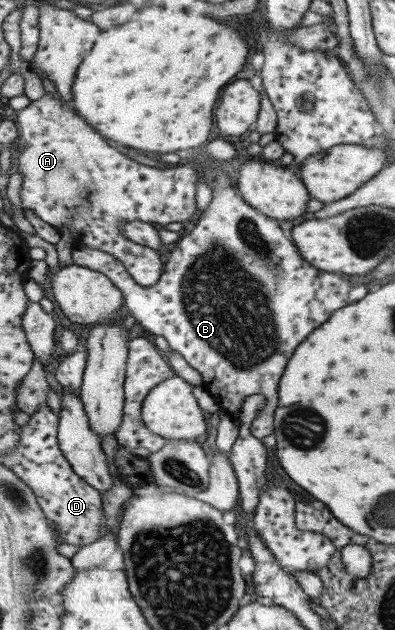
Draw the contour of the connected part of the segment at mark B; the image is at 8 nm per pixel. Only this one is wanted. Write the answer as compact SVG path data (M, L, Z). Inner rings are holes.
M216 166L216 169L218 171L214 173L216 177L212 185L214 199L210 209L202 211L194 229L184 233L176 247L170 251L164 273L156 285L138 285L123 269L119 259L88 245L74 242L72 258L76 264L104 272L124 292L128 314L149 333L163 336L169 347L181 354L201 374L202 385L221 409L238 418L242 415L246 397L258 394L266 396L266 407L258 413L250 427L258 439L264 439L276 431L274 415L280 401L280 381L288 367L288 359L294 355L294 347L298 349L298 343L306 341L314 329L332 317L334 311L352 305L352 283L342 279L340 274L321 270L308 262L294 240L286 239L278 220L246 203L236 188L232 187L228 173L222 171L220 166Z

